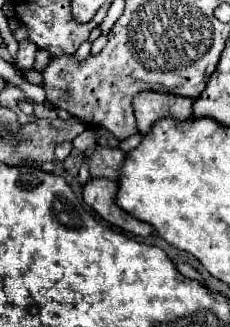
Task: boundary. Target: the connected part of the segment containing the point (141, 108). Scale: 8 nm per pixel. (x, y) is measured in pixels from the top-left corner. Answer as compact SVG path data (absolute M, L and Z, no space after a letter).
M142 92L132 102L142 134L148 134L154 124L164 118L172 118L176 122L188 120L192 116L192 104L192 98L180 98L162 92Z

